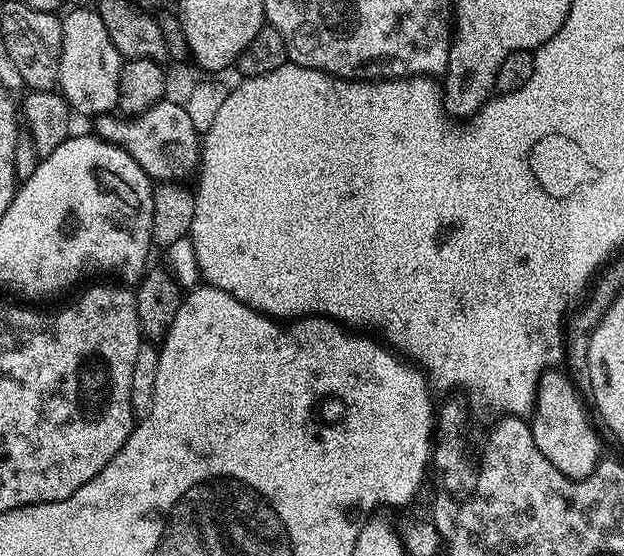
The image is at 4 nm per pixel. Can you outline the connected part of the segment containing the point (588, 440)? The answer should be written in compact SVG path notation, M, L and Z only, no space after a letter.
M552 369L540 377L535 409L529 416L533 441L537 441L537 449L545 453L553 469L561 469L561 473L570 479L589 477L601 458L599 435L587 420L587 414L588 408L584 406L579 392L562 370Z

